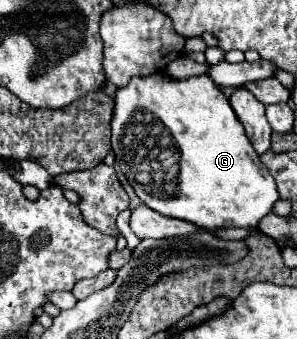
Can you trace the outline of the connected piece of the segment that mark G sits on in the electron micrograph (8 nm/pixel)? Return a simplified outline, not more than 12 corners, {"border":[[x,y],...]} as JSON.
{"border":[[207,74],[117,88],[111,144],[143,204],[205,230],[279,200]]}

